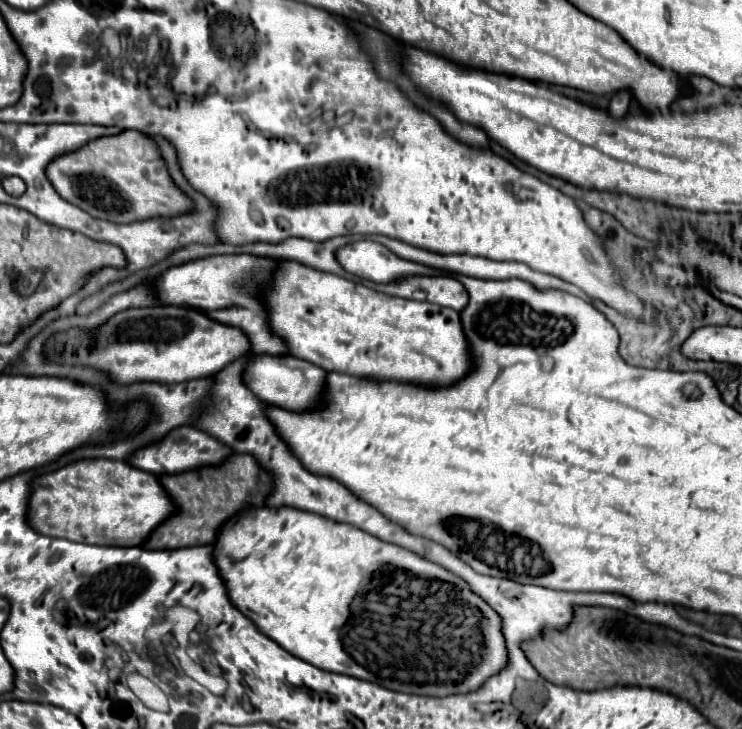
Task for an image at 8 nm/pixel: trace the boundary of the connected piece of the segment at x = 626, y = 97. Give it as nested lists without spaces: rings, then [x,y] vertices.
[[[620,90],[613,95],[608,111],[614,118],[621,118],[627,113],[631,100],[630,90]]]

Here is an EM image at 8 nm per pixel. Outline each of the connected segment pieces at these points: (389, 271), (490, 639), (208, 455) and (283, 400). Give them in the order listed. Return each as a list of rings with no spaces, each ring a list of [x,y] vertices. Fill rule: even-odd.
[[[358,240],[336,250],[344,270],[372,282],[392,282],[400,276],[438,275],[438,270],[398,258],[386,246],[372,240]]]
[[[288,506],[280,508],[246,508],[232,516],[218,532],[216,542],[214,542],[214,552],[212,560],[218,568],[220,578],[226,582],[226,592],[230,602],[246,616],[250,618],[262,634],[272,638],[276,644],[286,648],[290,654],[302,658],[304,662],[312,662],[316,668],[324,668],[328,672],[338,672],[346,676],[354,676],[360,680],[376,682],[384,688],[396,690],[396,692],[406,692],[406,694],[420,694],[420,696],[448,696],[448,694],[464,694],[480,688],[486,678],[496,674],[506,660],[506,650],[504,650],[504,638],[500,634],[500,620],[494,614],[494,610],[478,598],[474,592],[470,592],[468,584],[454,576],[452,572],[444,570],[442,566],[428,562],[414,552],[408,552],[406,548],[400,548],[396,544],[388,544],[384,540],[374,538],[372,534],[354,528],[352,524],[342,524],[342,522],[332,522],[324,516],[318,514],[308,514],[304,510],[288,510]],[[384,570],[392,570],[392,574],[382,574]]]
[[[178,426],[176,430],[170,430],[160,440],[160,444],[144,446],[144,448],[132,452],[126,462],[130,466],[134,466],[134,468],[140,468],[144,472],[152,472],[152,474],[158,476],[158,474],[176,474],[176,472],[190,470],[190,468],[198,468],[198,466],[206,466],[206,464],[218,464],[218,462],[222,462],[230,454],[232,454],[230,448],[222,446],[212,436],[208,436],[206,432],[196,430],[192,426]]]
[[[252,354],[246,362],[244,384],[262,400],[286,410],[312,410],[318,406],[320,394],[324,390],[324,370],[304,362],[296,356],[272,356],[272,354]]]

